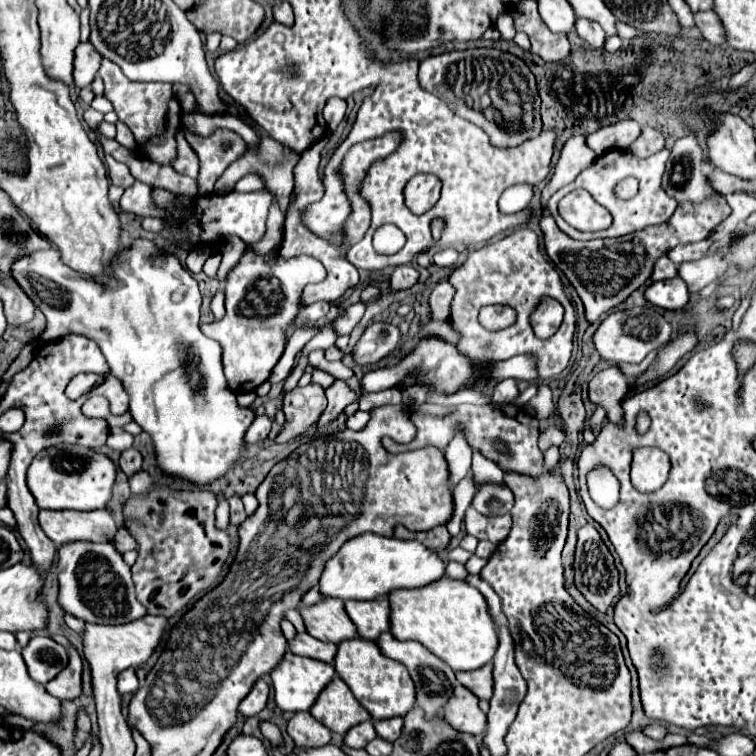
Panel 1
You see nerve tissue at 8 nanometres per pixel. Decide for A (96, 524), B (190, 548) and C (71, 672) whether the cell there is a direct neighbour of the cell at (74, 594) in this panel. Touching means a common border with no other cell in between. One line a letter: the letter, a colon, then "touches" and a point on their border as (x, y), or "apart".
A: touches (86, 540)
B: touches (135, 591)
C: apart

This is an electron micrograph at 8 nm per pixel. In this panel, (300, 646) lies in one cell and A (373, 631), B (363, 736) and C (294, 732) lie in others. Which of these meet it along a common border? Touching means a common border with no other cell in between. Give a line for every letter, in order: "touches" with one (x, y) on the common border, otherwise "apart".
A: apart
B: apart
C: apart

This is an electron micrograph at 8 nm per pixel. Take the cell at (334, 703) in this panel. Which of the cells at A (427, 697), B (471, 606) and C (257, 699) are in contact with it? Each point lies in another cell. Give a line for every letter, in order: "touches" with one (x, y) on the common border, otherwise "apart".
A: apart
B: apart
C: apart

